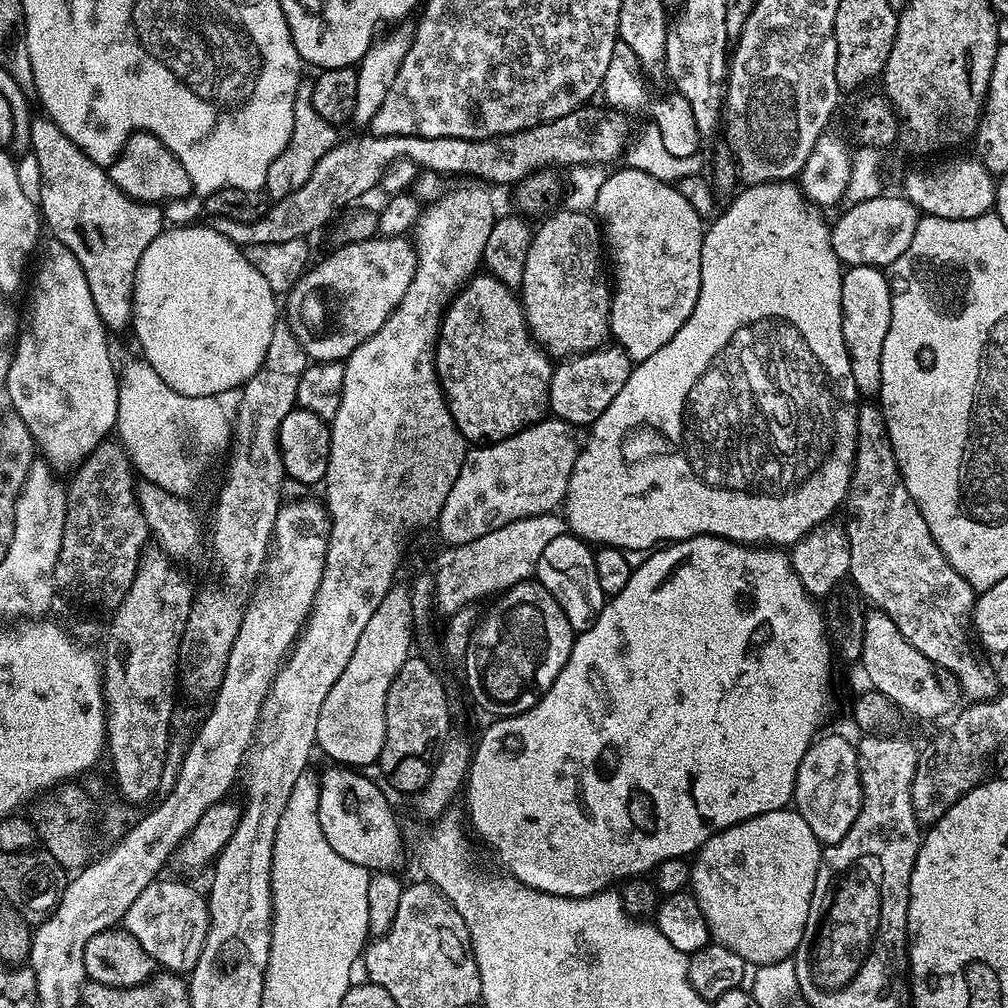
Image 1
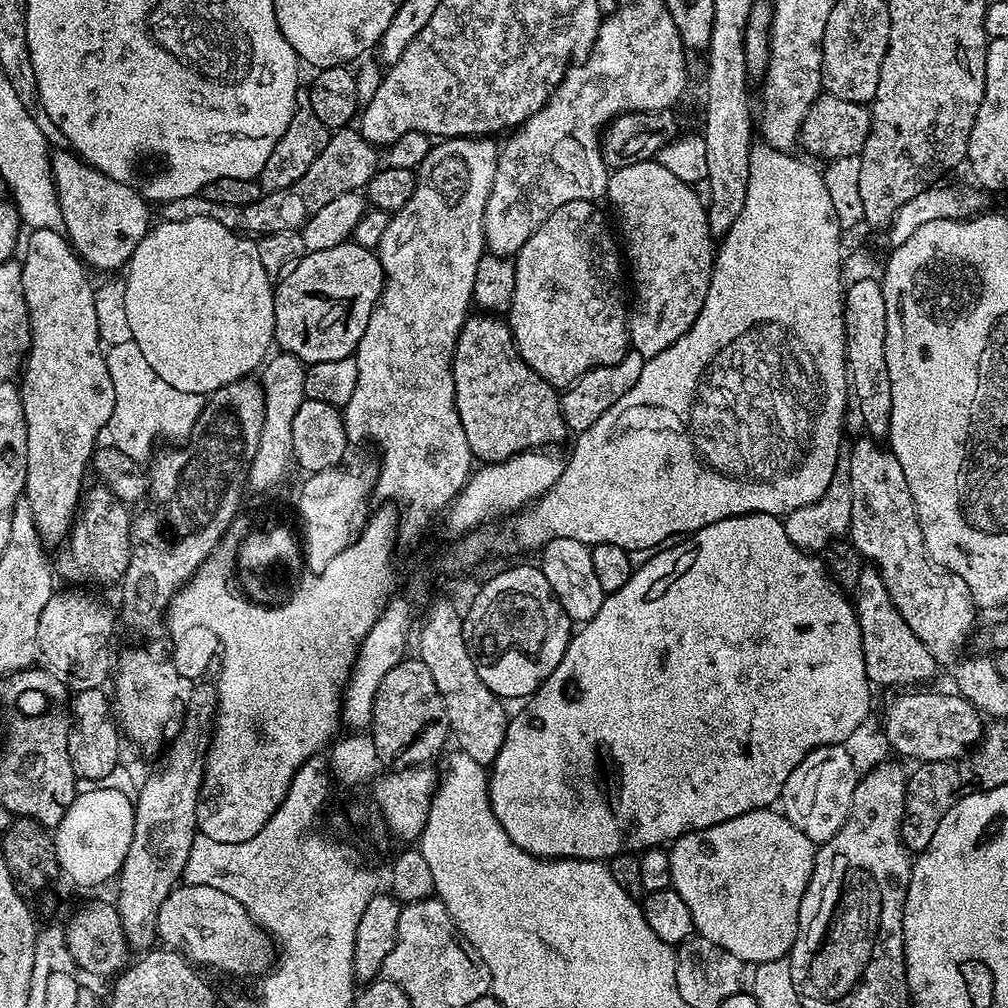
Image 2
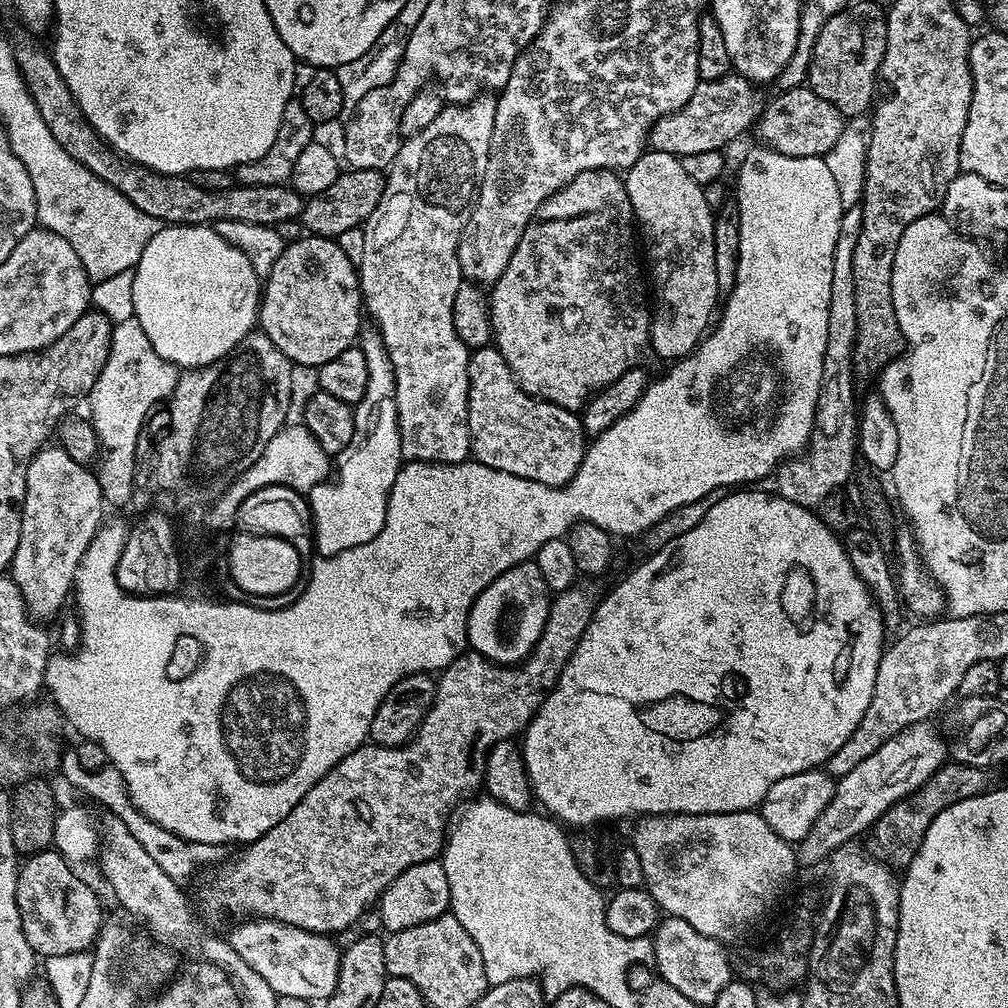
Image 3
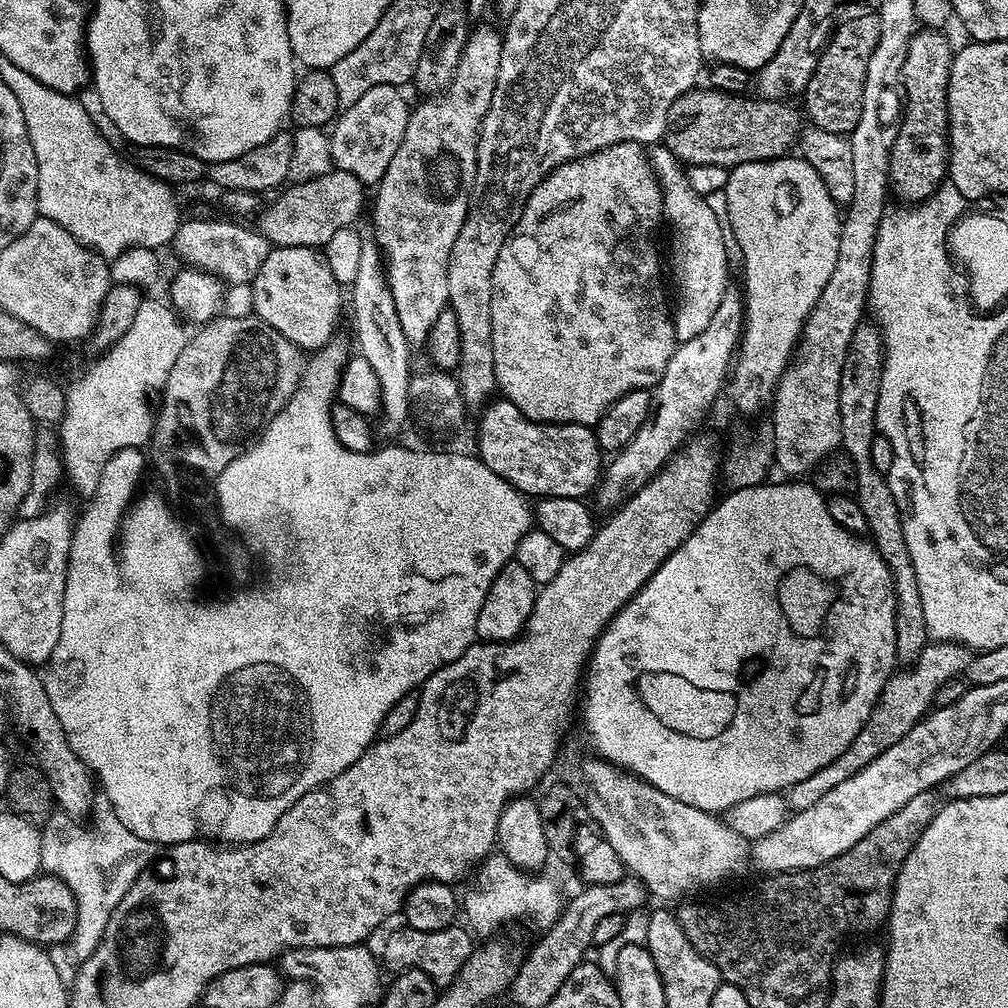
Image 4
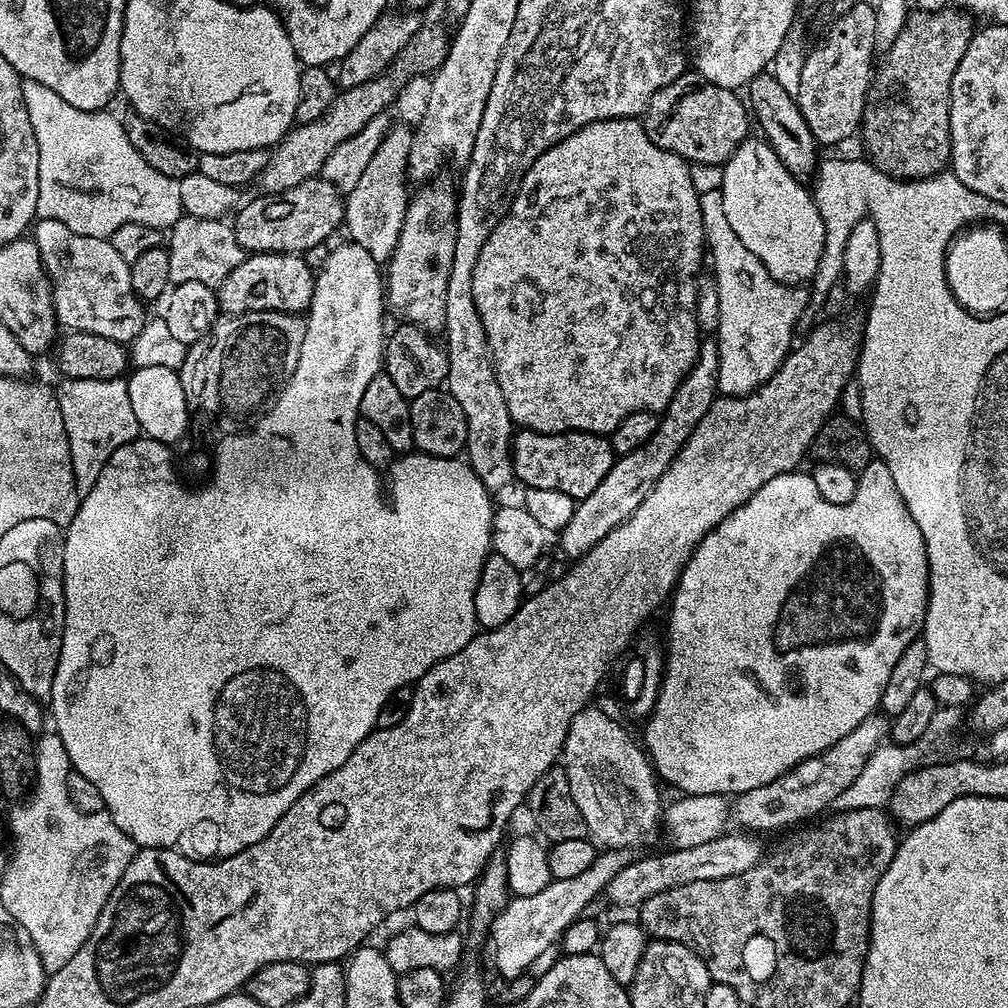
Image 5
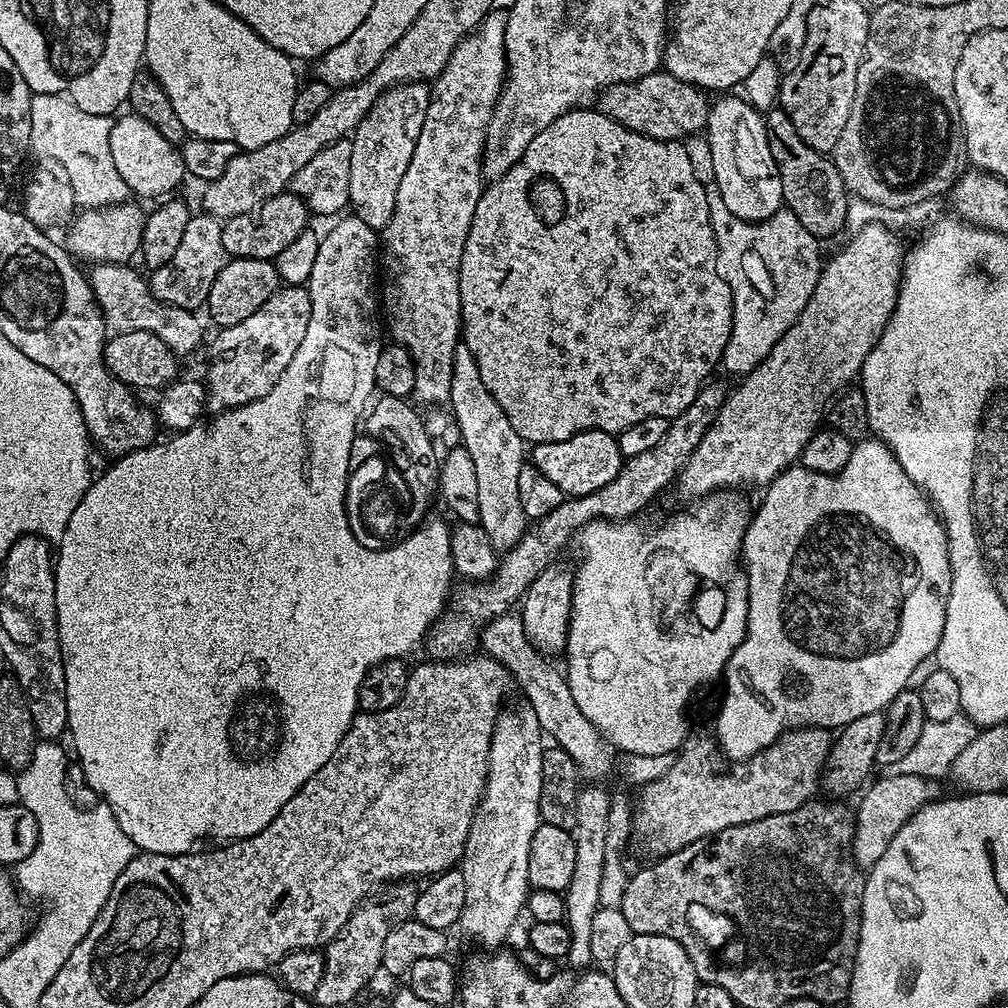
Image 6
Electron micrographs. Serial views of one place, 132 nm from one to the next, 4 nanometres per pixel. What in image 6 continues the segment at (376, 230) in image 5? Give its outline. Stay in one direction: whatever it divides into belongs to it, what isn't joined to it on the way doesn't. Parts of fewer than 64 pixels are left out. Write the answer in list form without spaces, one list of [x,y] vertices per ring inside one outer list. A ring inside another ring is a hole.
[[[413,82],[397,84],[389,92],[384,92],[378,102],[366,114],[360,125],[356,127],[350,139],[352,154],[350,156],[350,198],[351,211],[366,226],[382,230],[390,222],[394,214],[394,202],[398,202],[398,186],[406,174],[406,166],[410,166],[410,158],[414,158],[414,146],[418,146],[418,134],[422,134],[422,122],[426,122],[426,110],[430,99],[430,88],[427,83]]]

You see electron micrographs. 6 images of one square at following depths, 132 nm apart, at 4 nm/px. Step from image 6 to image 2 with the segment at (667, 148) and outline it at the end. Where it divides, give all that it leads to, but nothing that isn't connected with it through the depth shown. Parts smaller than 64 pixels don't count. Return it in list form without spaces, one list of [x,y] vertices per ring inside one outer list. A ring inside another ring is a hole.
[[[590,200],[566,202],[566,206],[558,206],[558,210],[554,210],[550,214],[550,218],[546,218],[546,222],[542,222],[542,226],[538,226],[538,230],[534,230],[534,234],[520,247],[519,252],[514,257],[516,265],[514,298],[510,302],[506,313],[508,327],[512,330],[512,340],[516,344],[518,354],[526,362],[526,366],[530,366],[530,370],[534,370],[534,374],[538,374],[557,390],[567,388],[569,384],[573,384],[579,376],[586,374],[591,368],[601,368],[602,366],[617,364],[630,350],[628,338],[630,308],[629,305],[624,305],[624,280],[626,284],[626,272],[622,267],[622,252],[618,247],[618,240],[614,232],[614,237],[612,237],[612,232],[608,229],[607,218],[600,213],[600,207],[599,203]]]

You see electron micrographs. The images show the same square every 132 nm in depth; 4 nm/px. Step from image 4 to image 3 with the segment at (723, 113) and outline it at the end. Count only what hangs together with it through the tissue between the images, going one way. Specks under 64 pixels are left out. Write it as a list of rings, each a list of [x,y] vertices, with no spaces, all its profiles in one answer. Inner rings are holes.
[[[801,86],[780,92],[772,101],[763,105],[758,117],[758,129],[765,145],[794,158],[824,157],[842,138],[846,130],[846,117],[840,113],[826,98],[818,98],[811,88]]]

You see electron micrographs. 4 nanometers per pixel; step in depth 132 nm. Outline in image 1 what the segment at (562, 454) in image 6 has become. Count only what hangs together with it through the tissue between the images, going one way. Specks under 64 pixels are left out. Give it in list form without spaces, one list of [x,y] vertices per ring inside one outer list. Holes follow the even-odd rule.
[[[487,274],[473,275],[445,307],[440,336],[436,339],[436,373],[456,428],[465,440],[491,442],[508,439],[545,419],[549,411],[548,391],[553,367],[548,353],[532,337],[519,295],[498,278]]]

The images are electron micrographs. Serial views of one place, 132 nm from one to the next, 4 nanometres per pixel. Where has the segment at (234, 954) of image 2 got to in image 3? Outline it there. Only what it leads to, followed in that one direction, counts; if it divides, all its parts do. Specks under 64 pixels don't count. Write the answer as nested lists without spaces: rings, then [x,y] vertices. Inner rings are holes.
[[[248,918],[237,924],[240,925],[232,933],[227,933],[228,944],[234,946],[234,950],[238,950],[239,956],[246,961],[246,966],[250,966],[250,970],[255,970],[269,984],[270,990],[276,992],[277,996],[289,995],[311,1002],[323,1002],[336,993],[342,952],[339,947],[336,949],[336,944],[332,941],[335,939],[318,932],[307,932],[277,920]]]

